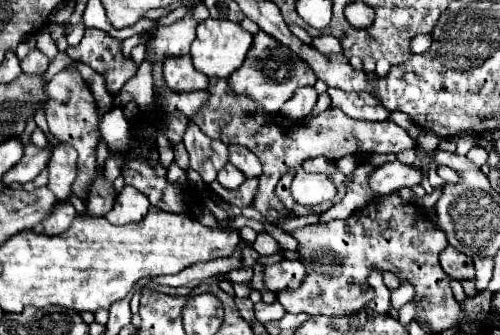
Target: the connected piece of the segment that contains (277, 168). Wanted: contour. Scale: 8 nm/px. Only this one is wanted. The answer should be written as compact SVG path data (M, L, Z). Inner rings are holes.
M211 78L209 80L209 94L211 94L211 102L209 106L205 106L205 110L201 110L201 114L195 114L191 118L191 122L195 122L209 138L217 138L221 142L225 142L227 146L229 144L241 144L241 146L247 146L251 152L255 152L263 164L263 174L259 176L259 188L255 192L255 198L253 198L253 206L263 214L267 216L267 210L269 208L275 208L279 210L281 214L285 214L285 210L281 210L281 202L277 202L275 198L275 186L277 182L281 180L281 176L289 170L303 170L301 168L301 162L309 160L309 158L315 158L315 156L325 156L325 158L341 158L341 156L357 156L357 154L397 154L397 152L403 152L403 150L409 150L413 148L413 140L409 138L409 134L397 126L395 122L391 120L383 120L383 122L367 122L367 120L353 120L349 118L347 114L341 114L339 110L325 110L321 112L319 116L315 118L309 118L309 120L301 120L301 122L289 122L289 118L281 118L277 116L275 120L275 114L265 114L259 106L253 106L253 102L249 102L249 98L241 98L241 94L235 94L229 86L227 86L227 80L225 78Z

